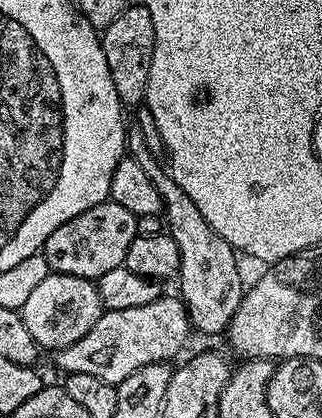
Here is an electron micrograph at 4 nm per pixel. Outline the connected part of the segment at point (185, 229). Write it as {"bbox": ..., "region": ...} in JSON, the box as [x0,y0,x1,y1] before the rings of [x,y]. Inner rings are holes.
{"bbox":[125,123,245,336],"region":[[[137,123],[128,126],[125,151],[130,158],[137,161],[137,165],[141,165],[141,169],[145,169],[145,173],[149,173],[149,181],[153,181],[153,185],[157,185],[157,193],[161,193],[161,214],[165,231],[173,237],[173,241],[177,241],[177,249],[181,253],[177,276],[180,291],[178,294],[187,306],[192,328],[198,334],[200,331],[203,335],[222,336],[226,332],[228,320],[219,319],[219,315],[230,316],[237,313],[237,305],[241,305],[243,300],[245,282],[243,283],[243,275],[239,272],[240,256],[235,248],[229,245],[229,241],[225,241],[225,237],[221,237],[221,233],[217,233],[217,229],[213,229],[213,225],[205,221],[197,205],[193,205],[189,193],[185,193],[185,189],[171,179],[170,170],[155,160],[155,155],[147,144],[147,135]]]}

